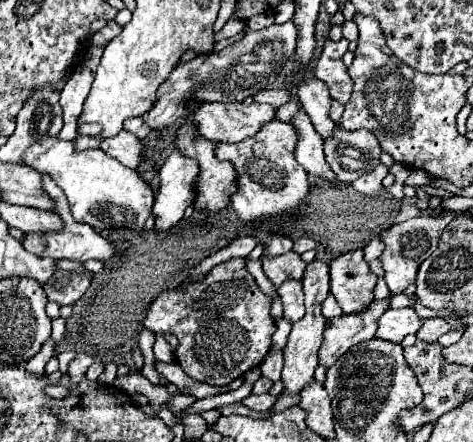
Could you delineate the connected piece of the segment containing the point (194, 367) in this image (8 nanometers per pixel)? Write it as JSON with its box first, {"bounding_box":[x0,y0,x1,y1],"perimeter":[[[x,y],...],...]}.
{"bounding_box":[143,257,275,385],"perimeter":[[[235,257],[231,261],[213,267],[203,281],[187,285],[183,289],[175,287],[159,295],[159,299],[151,303],[151,309],[143,323],[151,331],[167,331],[179,339],[177,363],[195,381],[209,385],[227,385],[233,379],[247,373],[249,369],[257,367],[267,355],[271,345],[271,335],[275,333],[275,321],[271,319],[269,311],[271,311],[271,299],[257,287],[253,275],[247,271],[245,259]]]}

